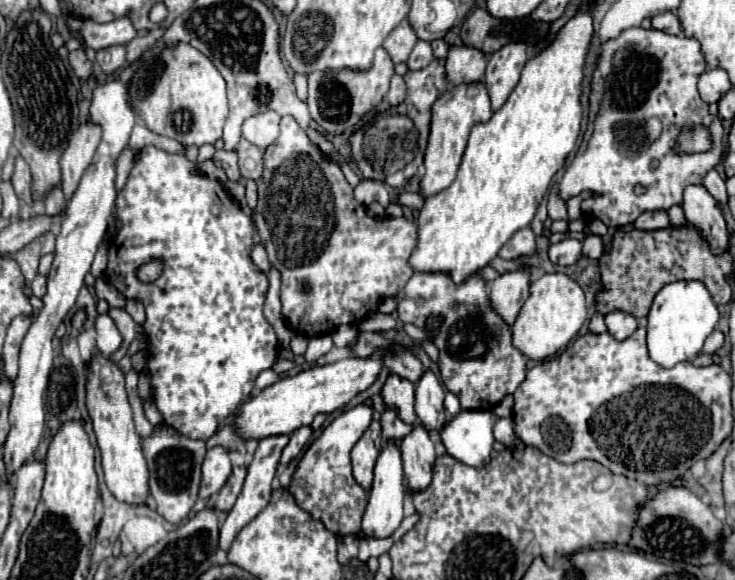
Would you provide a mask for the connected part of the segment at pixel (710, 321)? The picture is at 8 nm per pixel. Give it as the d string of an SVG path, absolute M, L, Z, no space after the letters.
M675 281L665 285L647 315L647 347L651 359L671 369L673 365L681 361L691 361L699 355L705 339L713 333L715 325L719 321L717 305L713 303L709 291L699 281Z

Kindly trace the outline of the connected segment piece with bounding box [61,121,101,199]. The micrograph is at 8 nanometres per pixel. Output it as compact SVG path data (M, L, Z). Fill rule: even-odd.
M91 121L83 123L71 137L61 157L61 173L63 173L61 189L65 193L65 199L71 199L71 195L75 193L75 187L79 185L83 171L91 165L99 141L101 141L101 127Z

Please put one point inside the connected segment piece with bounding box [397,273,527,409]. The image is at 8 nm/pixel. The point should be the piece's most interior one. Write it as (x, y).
(481, 368)

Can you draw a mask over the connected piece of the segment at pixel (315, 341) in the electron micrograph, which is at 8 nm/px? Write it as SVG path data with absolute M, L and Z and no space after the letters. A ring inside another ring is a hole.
M321 335L321 337L309 339L309 347L305 351L305 361L307 363L315 363L321 355L329 353L331 347L333 347L333 341L331 341L329 335Z

